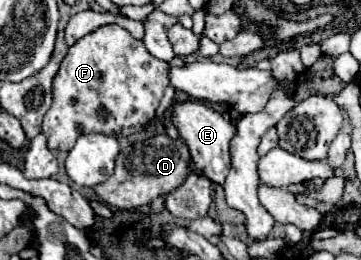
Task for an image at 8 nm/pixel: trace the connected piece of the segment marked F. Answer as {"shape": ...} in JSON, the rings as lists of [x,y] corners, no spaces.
{"shape":[[[109,23],[101,25],[93,33],[81,37],[69,47],[59,71],[53,77],[53,103],[43,117],[43,135],[47,135],[47,145],[51,151],[69,151],[77,137],[83,133],[105,133],[121,135],[123,129],[133,125],[145,125],[155,117],[155,109],[167,89],[167,63],[153,57],[143,41],[135,39],[127,29]]]}

